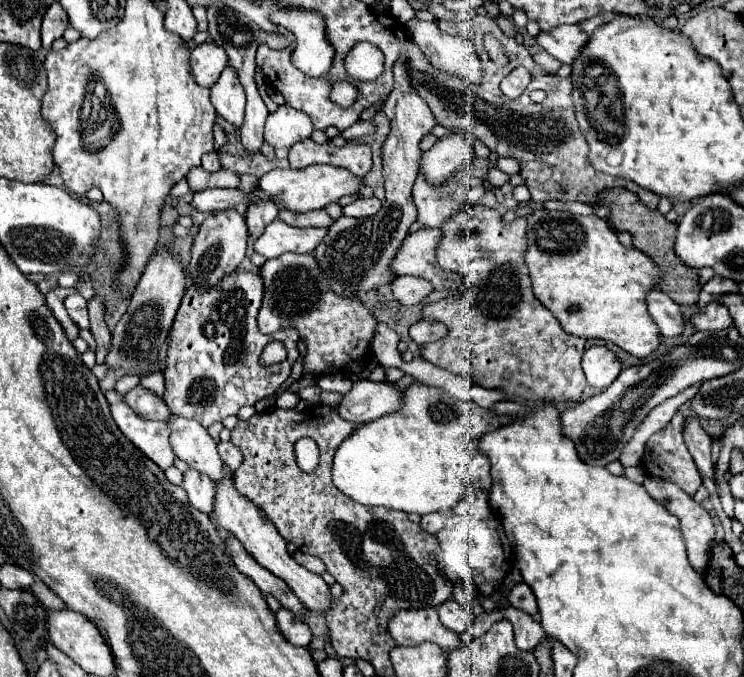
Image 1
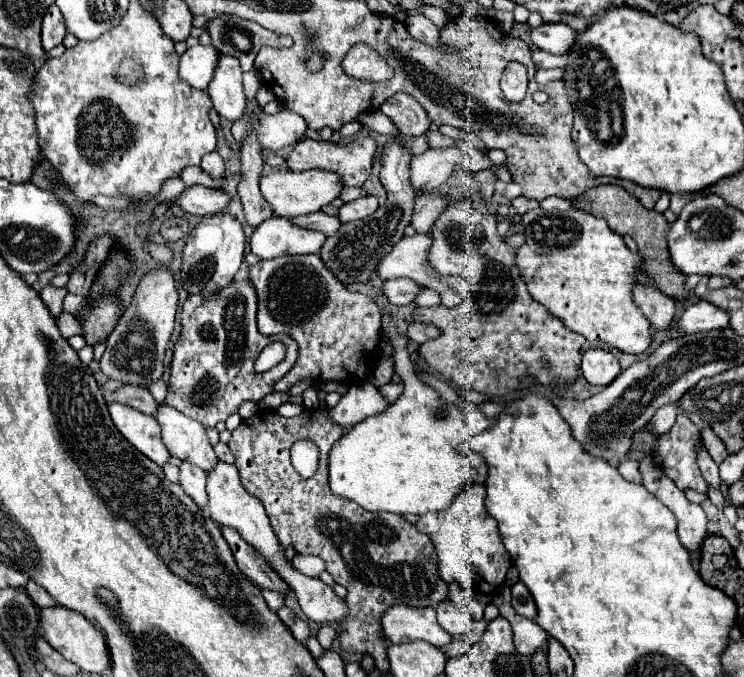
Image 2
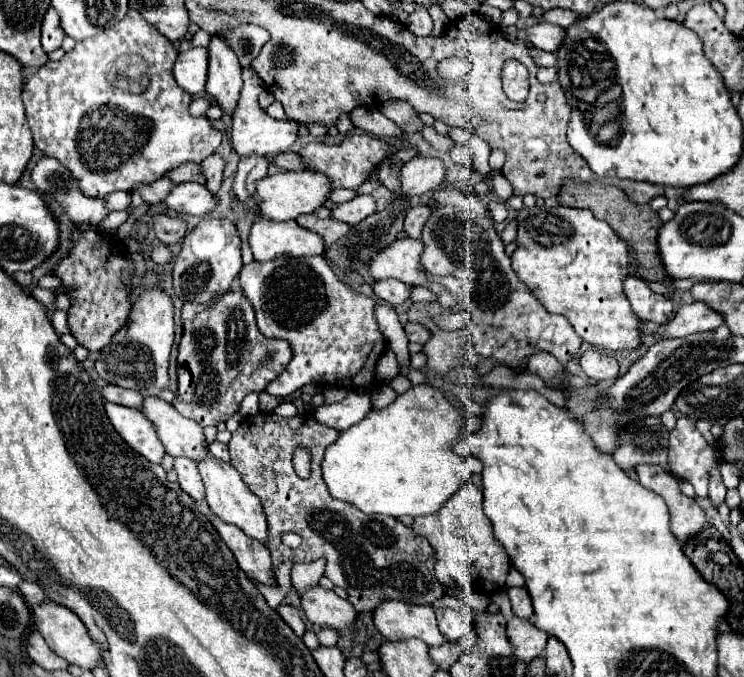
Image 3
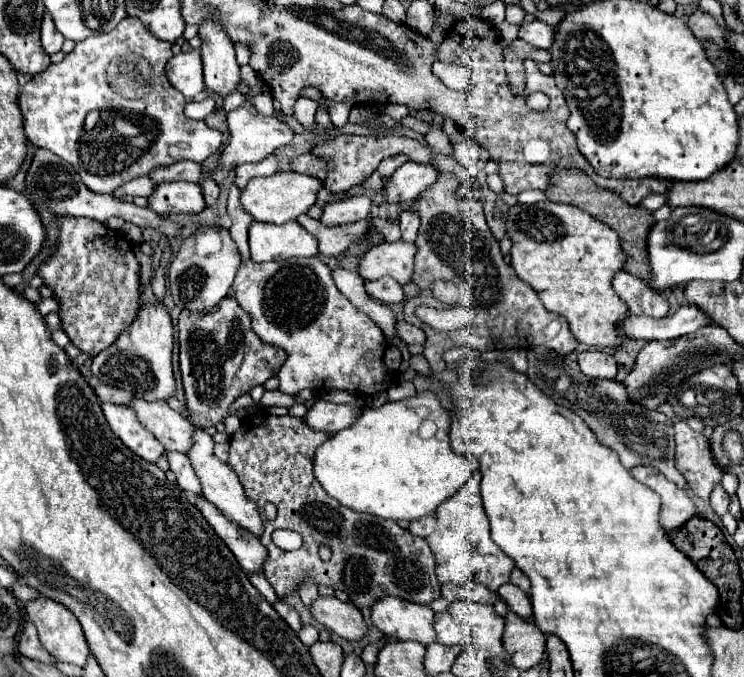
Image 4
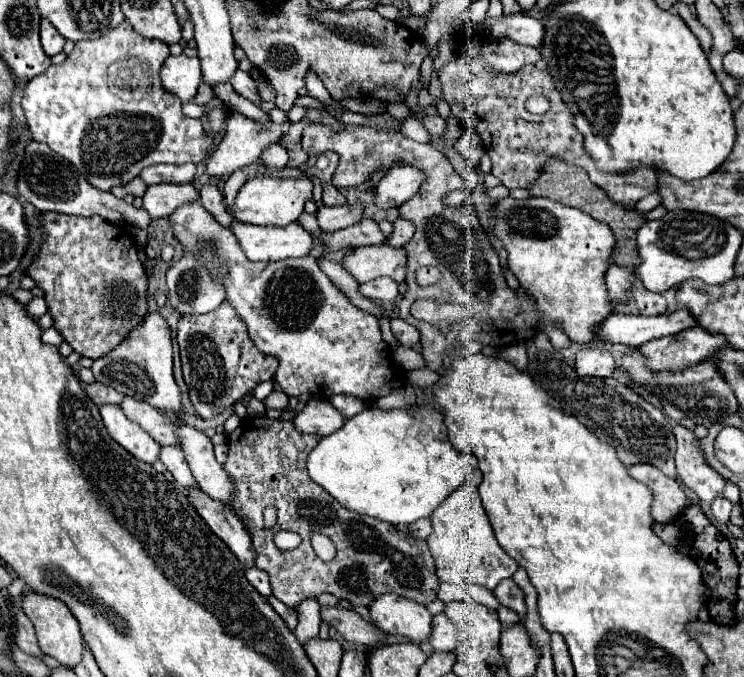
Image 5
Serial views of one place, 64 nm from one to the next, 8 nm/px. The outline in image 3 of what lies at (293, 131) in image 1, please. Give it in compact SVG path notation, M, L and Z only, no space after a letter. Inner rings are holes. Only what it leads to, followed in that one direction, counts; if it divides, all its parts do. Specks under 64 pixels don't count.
M252 68L242 70L242 96L240 104L232 116L232 136L234 136L234 150L238 156L248 156L248 154L258 154L258 156L268 156L268 154L278 154L278 152L288 152L288 148L296 142L298 138L298 122L296 120L276 120L268 116L260 106L258 106L258 94L264 90L264 82Z

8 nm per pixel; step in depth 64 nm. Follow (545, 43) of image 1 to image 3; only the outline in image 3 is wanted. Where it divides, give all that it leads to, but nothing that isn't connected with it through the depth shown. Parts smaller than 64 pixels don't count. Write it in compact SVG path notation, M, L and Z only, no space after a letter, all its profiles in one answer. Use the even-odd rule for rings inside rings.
M544 20L528 28L528 42L546 52L558 52L558 48L564 42L564 36L566 36L566 30L562 26L548 24Z

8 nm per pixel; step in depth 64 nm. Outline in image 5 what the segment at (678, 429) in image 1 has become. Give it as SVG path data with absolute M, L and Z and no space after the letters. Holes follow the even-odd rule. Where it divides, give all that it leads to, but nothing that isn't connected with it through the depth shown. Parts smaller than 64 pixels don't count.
M676 426L674 428L678 450L676 450L676 468L678 468L678 478L686 484L690 478L690 484L686 484L690 490L698 494L702 502L712 502L716 496L722 494L726 480L716 474L708 464L704 464L704 456L700 450L700 440L694 436L690 428Z

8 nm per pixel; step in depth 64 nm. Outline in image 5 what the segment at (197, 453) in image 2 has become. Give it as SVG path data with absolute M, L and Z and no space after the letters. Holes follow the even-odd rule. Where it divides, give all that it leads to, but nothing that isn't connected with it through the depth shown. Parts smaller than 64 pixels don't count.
M126 396L124 402L120 404L120 408L126 412L126 416L132 422L140 424L162 446L176 446L176 448L180 448L174 416L168 416L162 410L150 406L148 402L136 400L132 396Z

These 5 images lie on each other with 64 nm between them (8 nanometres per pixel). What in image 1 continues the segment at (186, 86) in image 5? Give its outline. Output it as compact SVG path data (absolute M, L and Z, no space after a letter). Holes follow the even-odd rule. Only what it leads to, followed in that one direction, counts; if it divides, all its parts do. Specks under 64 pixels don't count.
M200 44L190 52L194 78L200 86L212 86L228 66L228 54L218 44Z

